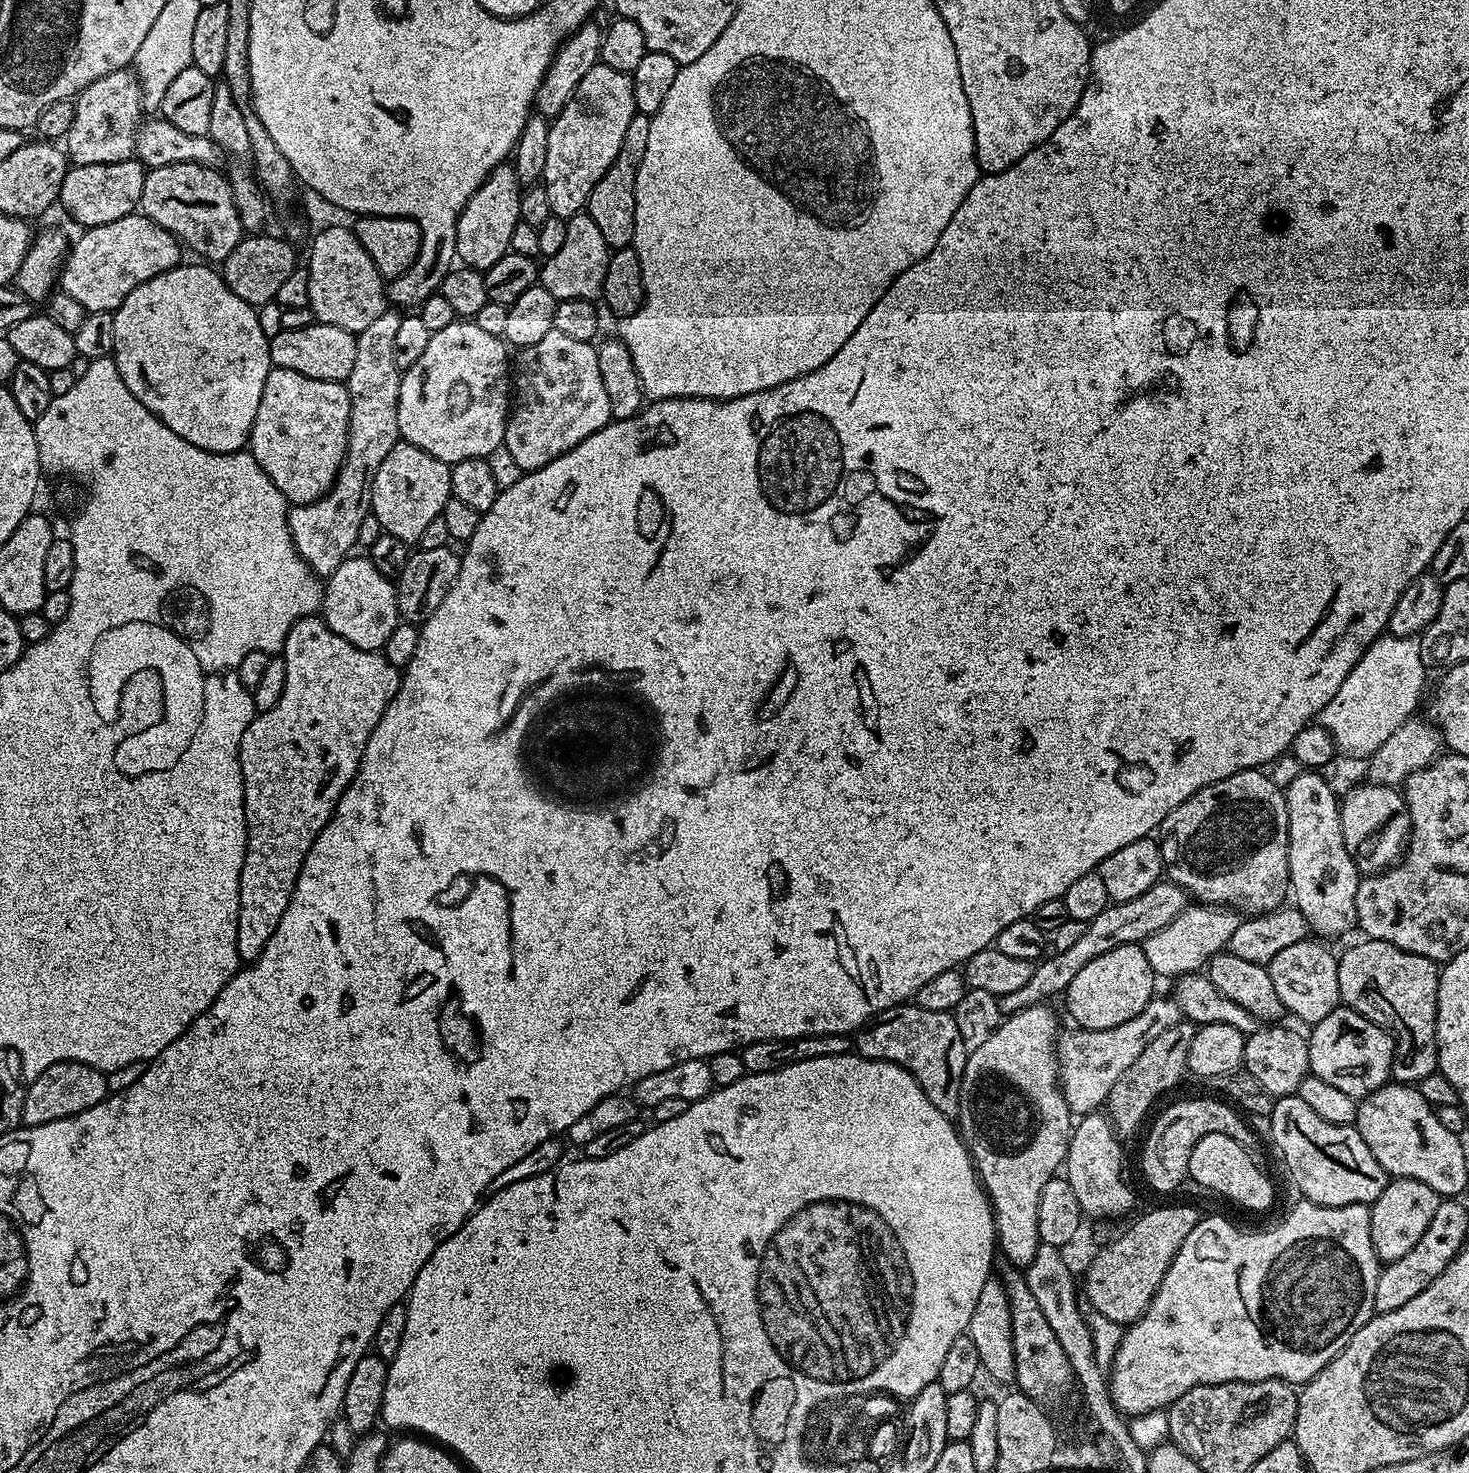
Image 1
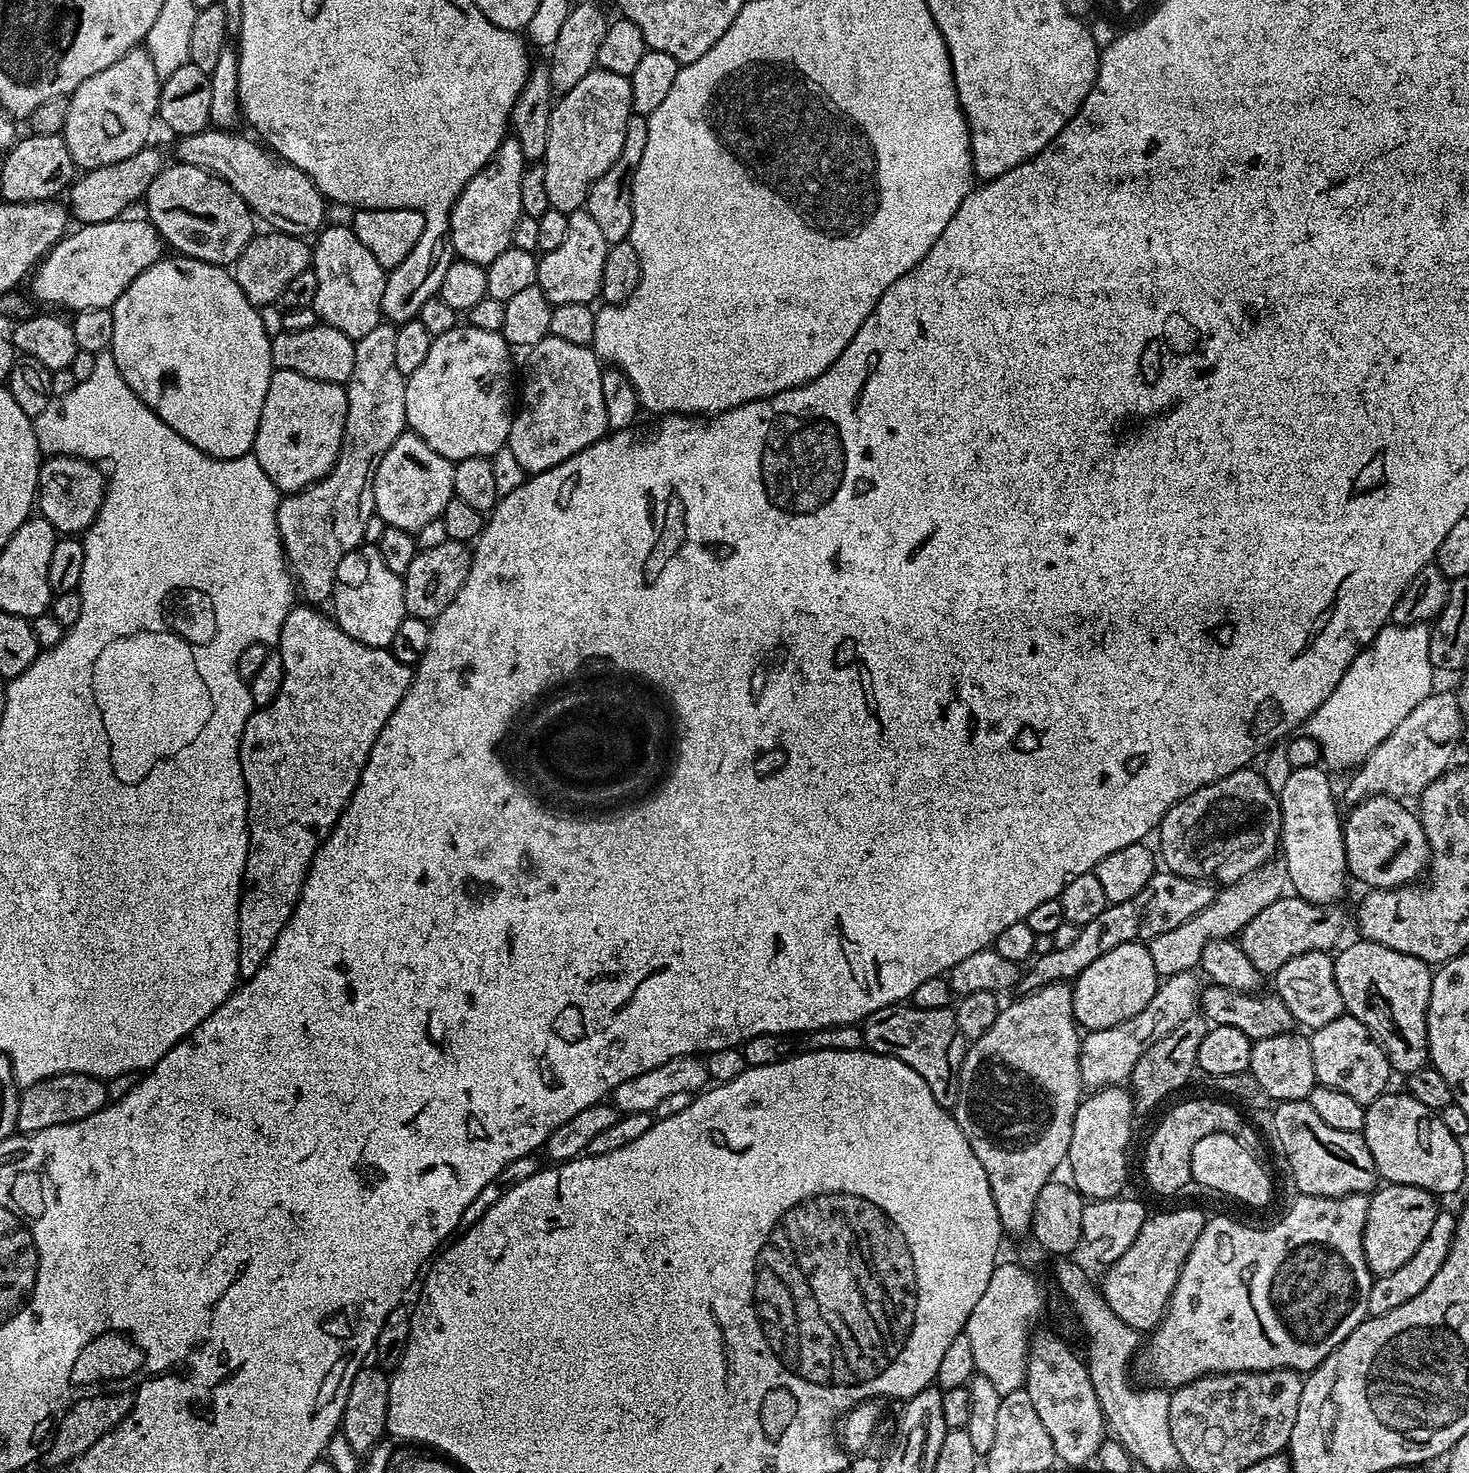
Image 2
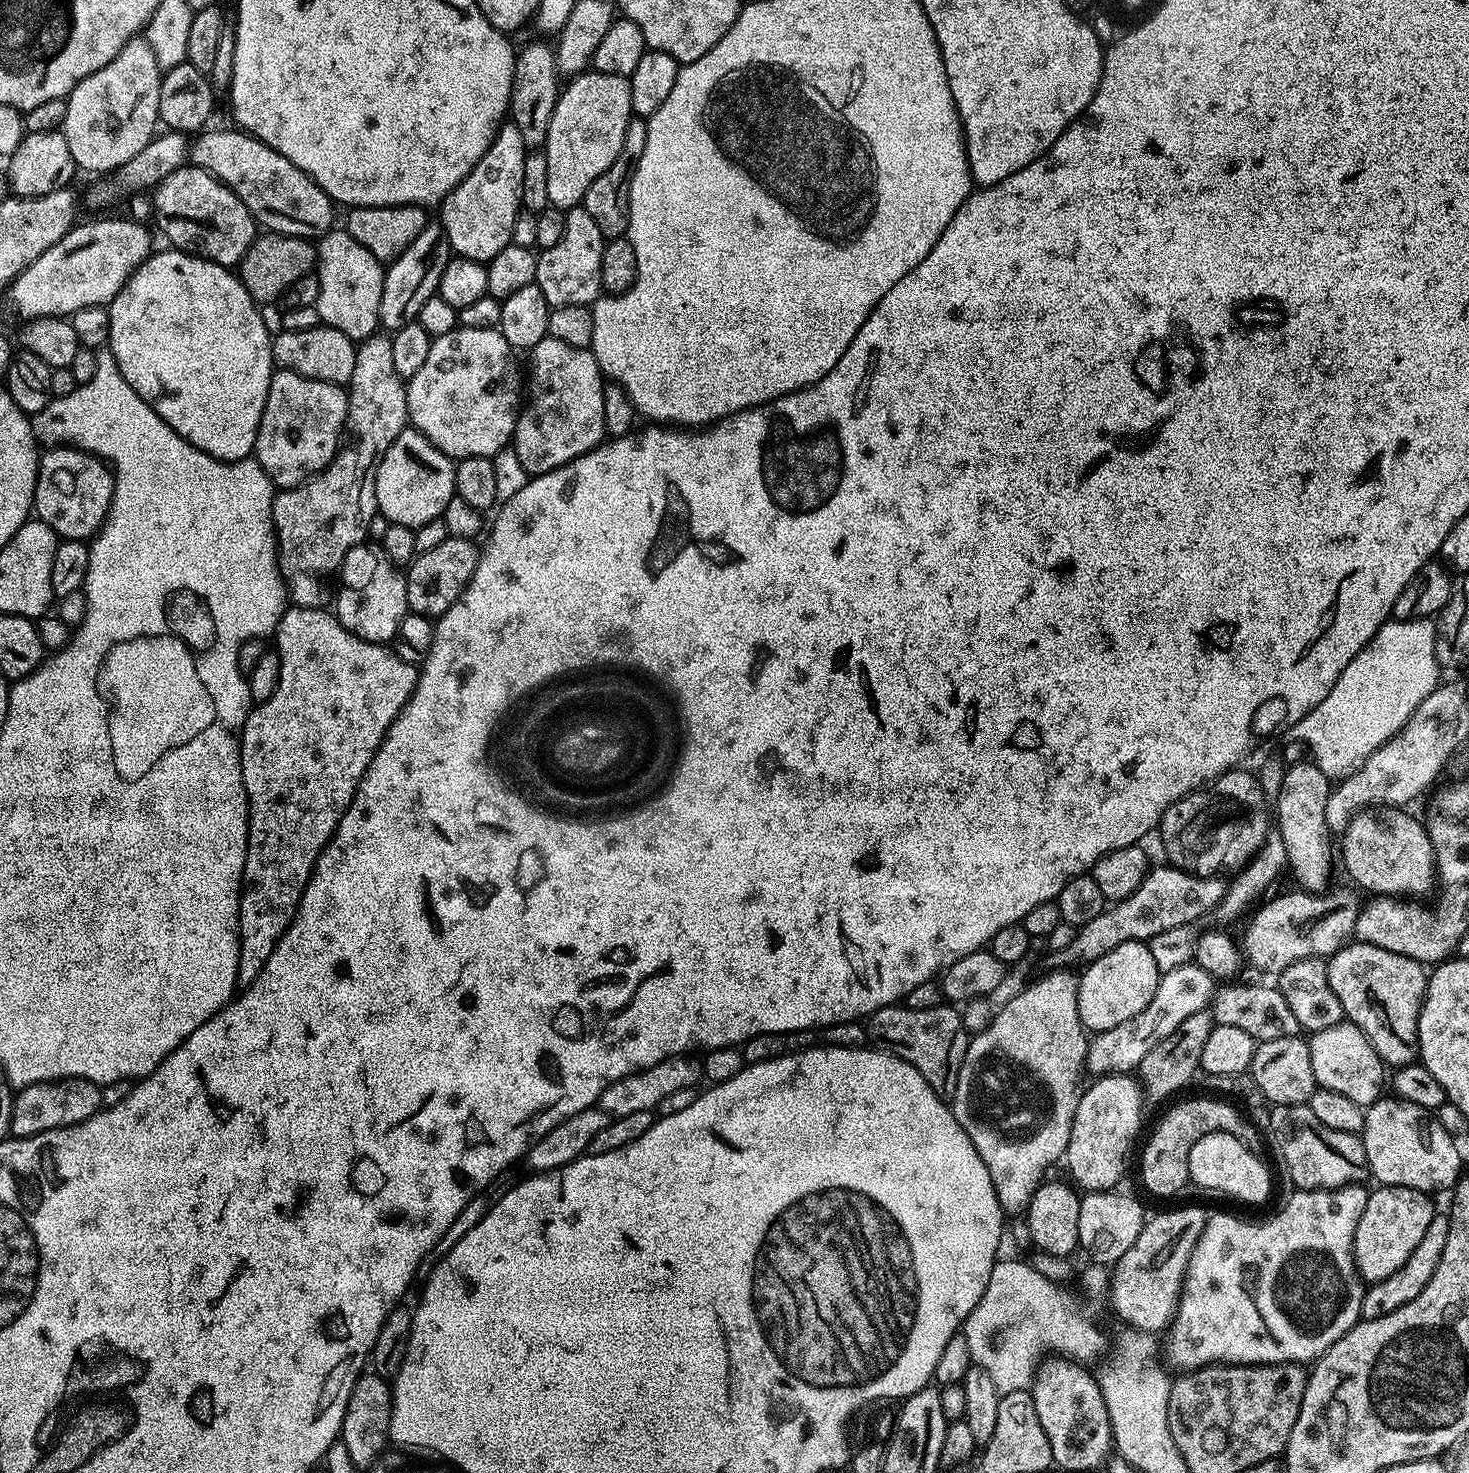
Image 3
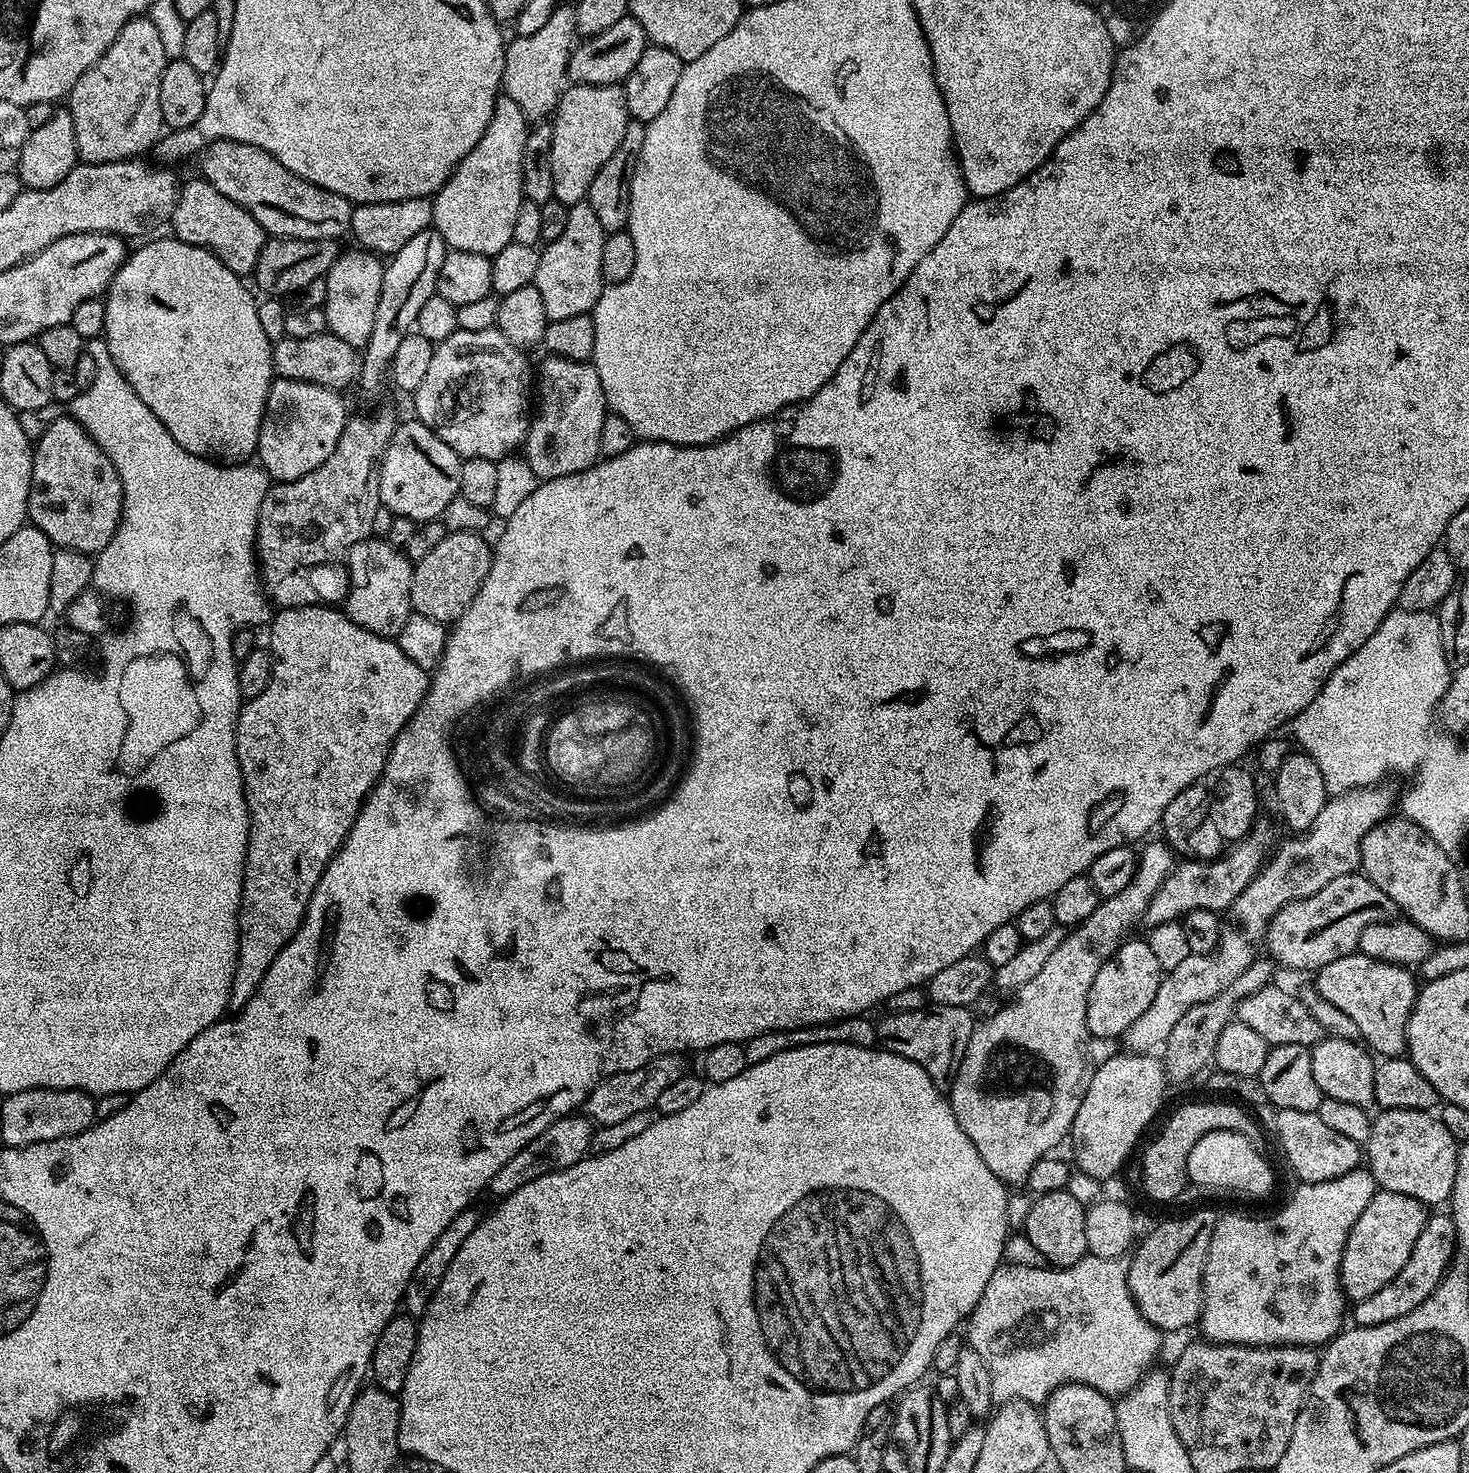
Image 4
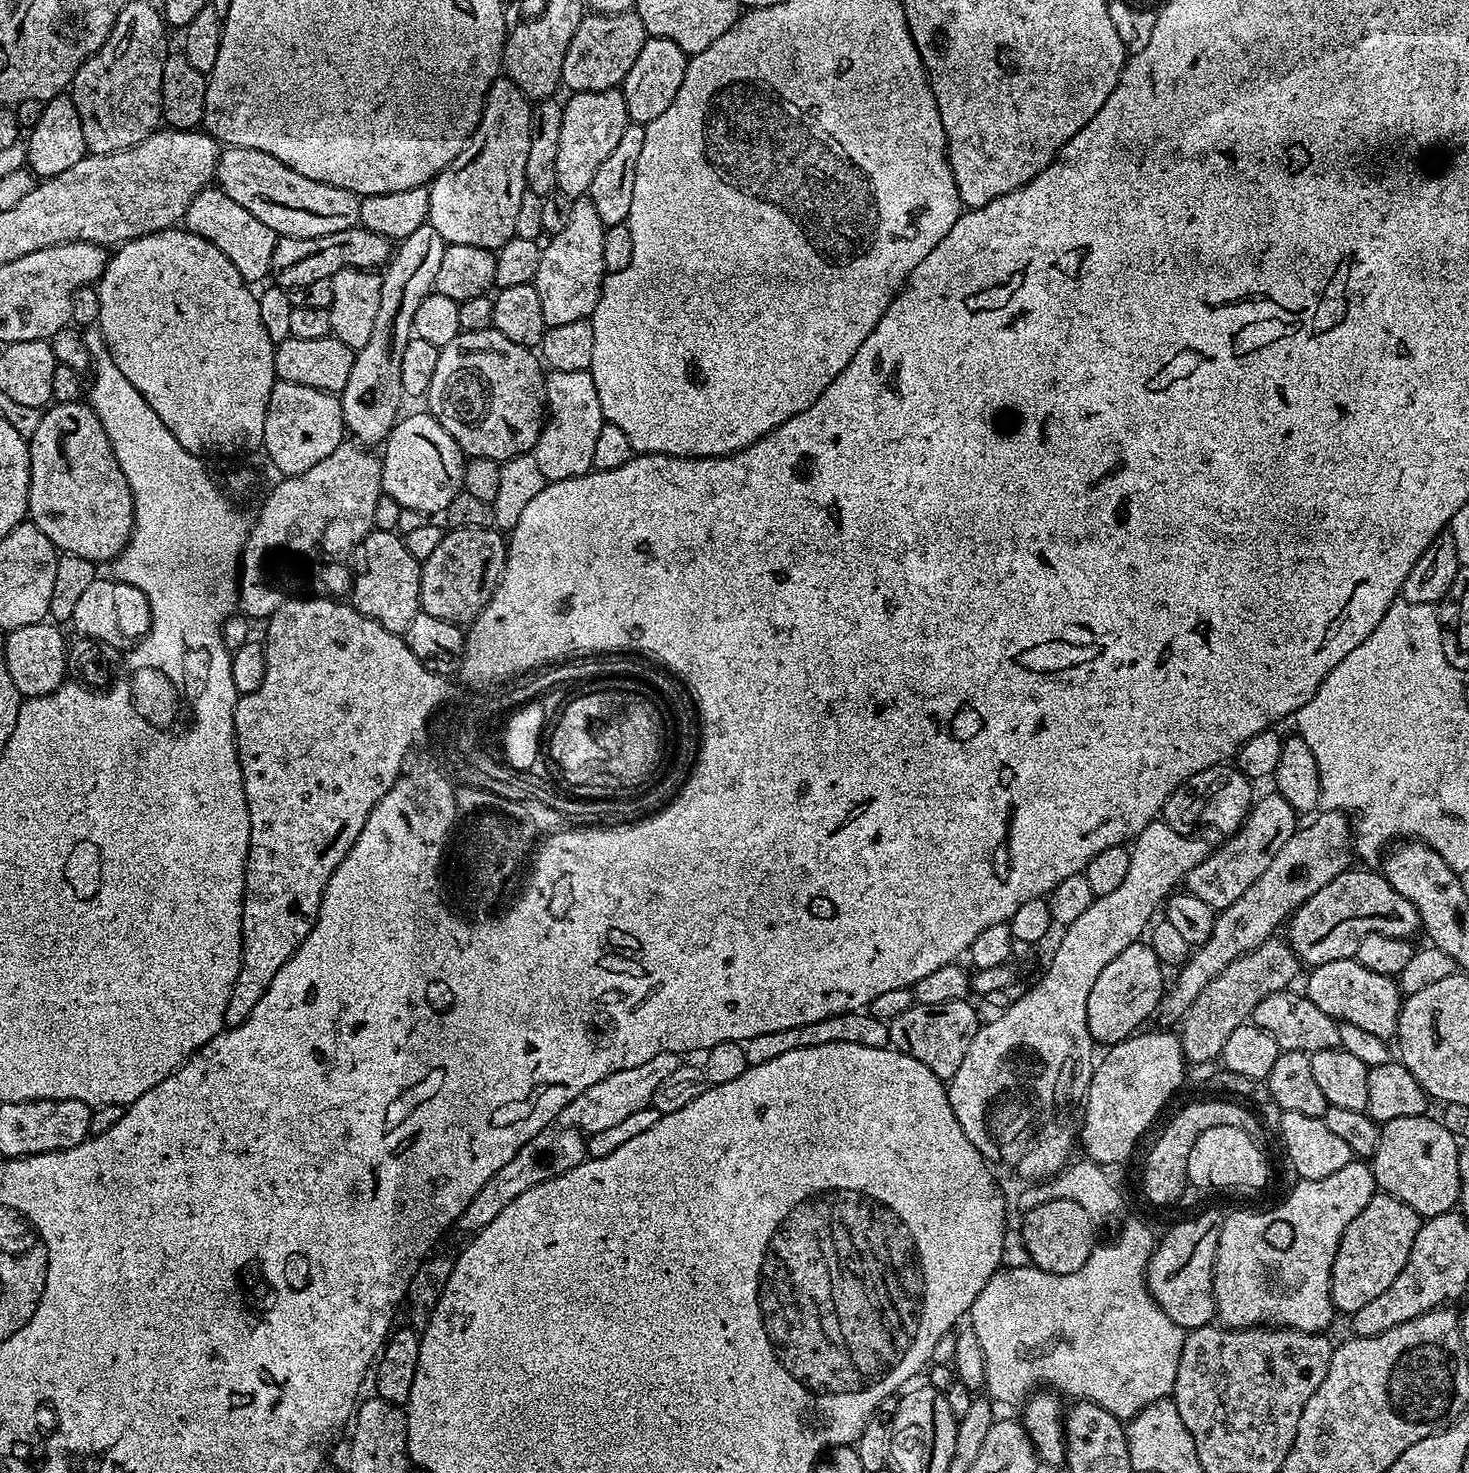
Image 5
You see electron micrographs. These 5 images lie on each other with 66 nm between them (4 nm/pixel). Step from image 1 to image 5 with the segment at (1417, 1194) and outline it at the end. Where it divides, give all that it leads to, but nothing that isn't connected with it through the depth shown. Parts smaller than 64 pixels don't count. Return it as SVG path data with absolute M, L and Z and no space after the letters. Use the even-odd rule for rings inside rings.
M1387 1194L1370 1198L1366 1210L1346 1226L1338 1254L1334 1254L1330 1294L1337 1313L1351 1314L1362 1310L1366 1302L1374 1302L1374 1298L1378 1298L1378 1294L1398 1278L1398 1270L1402 1270L1406 1258L1410 1258L1410 1246L1414 1246L1421 1223L1420 1215L1398 1198Z

